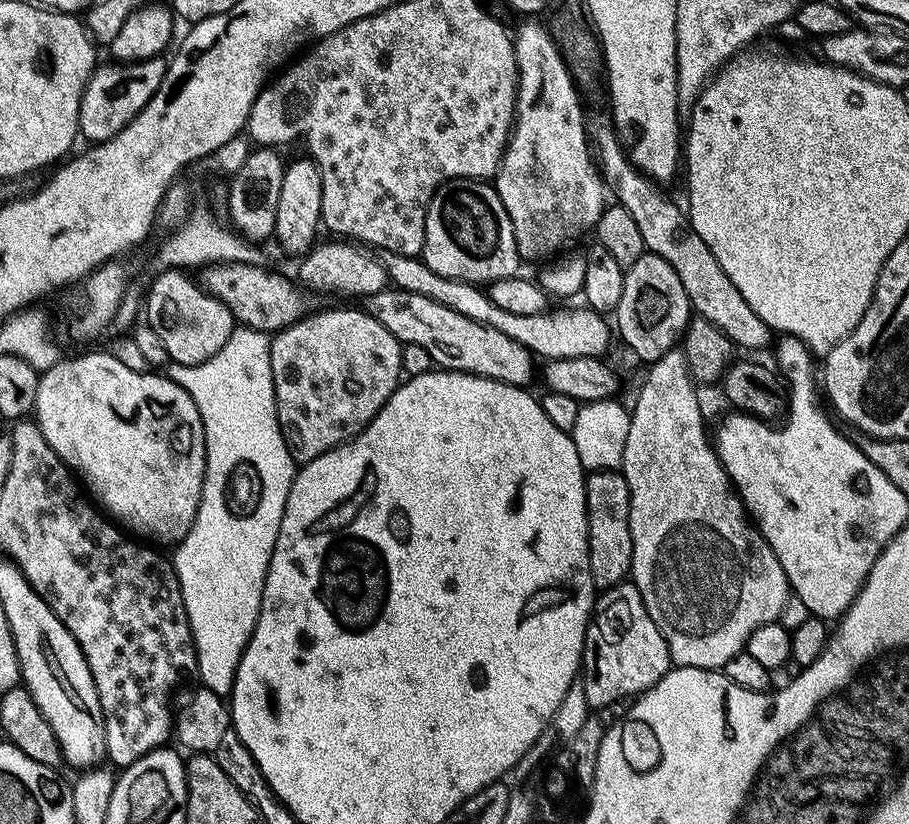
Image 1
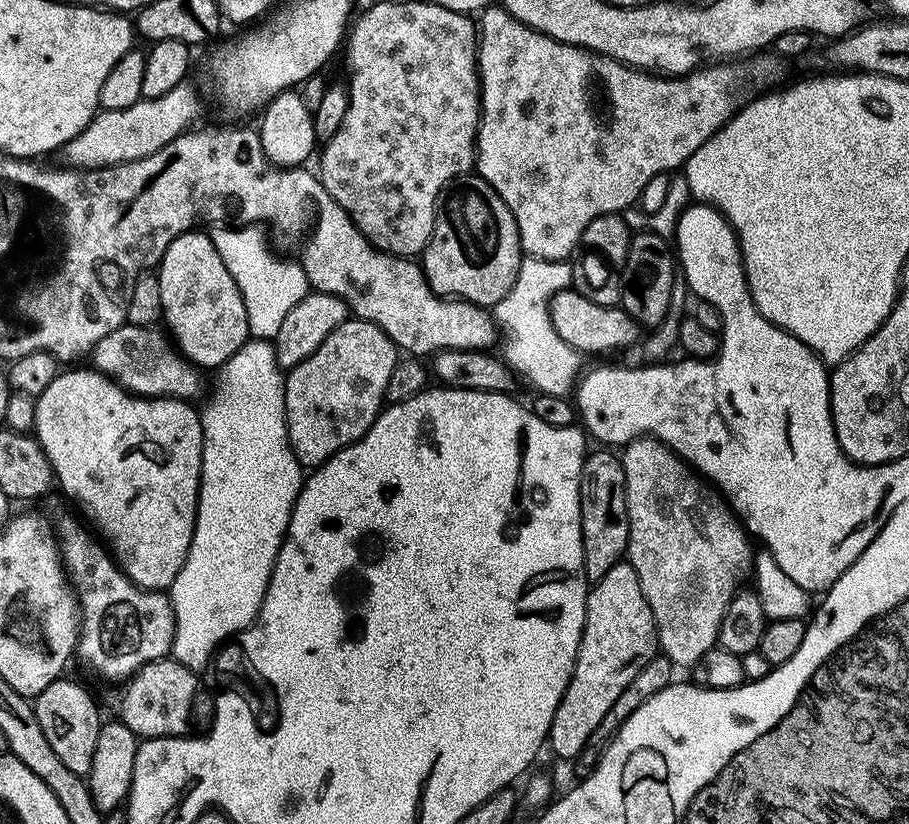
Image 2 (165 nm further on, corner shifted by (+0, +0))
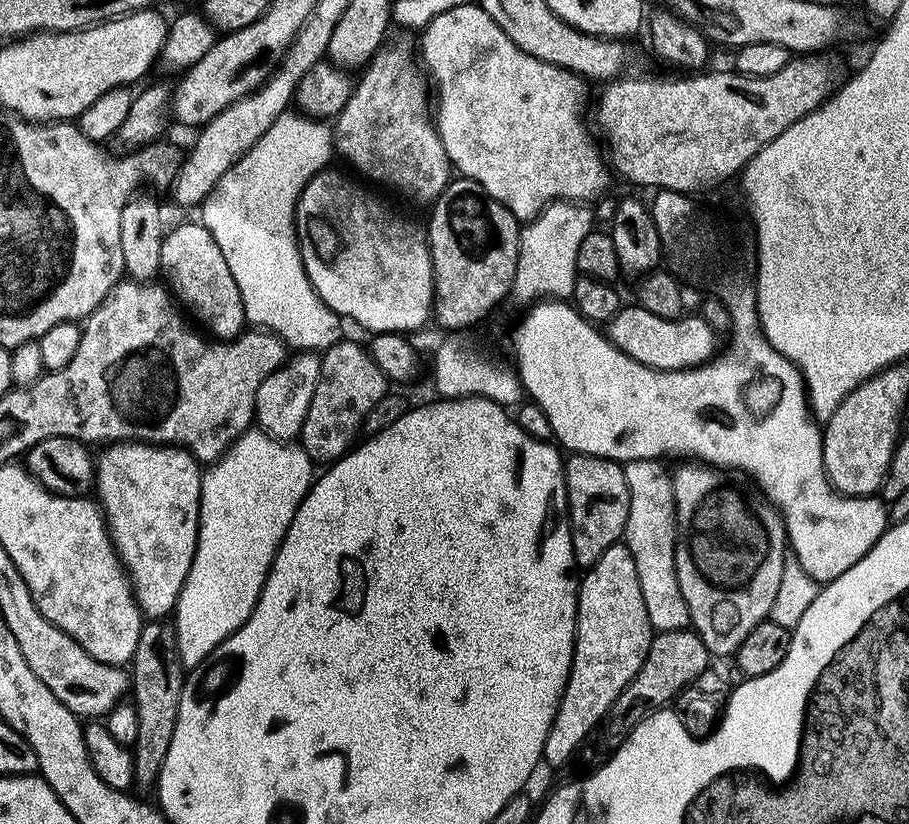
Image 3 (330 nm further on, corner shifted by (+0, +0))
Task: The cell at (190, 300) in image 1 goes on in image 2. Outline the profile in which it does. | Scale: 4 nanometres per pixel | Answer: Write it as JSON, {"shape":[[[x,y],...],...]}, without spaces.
{"shape":[[[193,230],[174,238],[160,260],[158,277],[162,320],[168,323],[175,347],[193,365],[216,370],[248,343],[250,333],[242,294],[218,254],[215,239],[204,232]]]}

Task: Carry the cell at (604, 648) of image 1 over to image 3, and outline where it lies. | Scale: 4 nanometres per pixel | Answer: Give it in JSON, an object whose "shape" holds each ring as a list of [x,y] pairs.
{"shape":[[[621,542],[610,546],[610,550],[606,550],[606,554],[602,554],[602,558],[598,558],[598,562],[594,562],[592,568],[587,569],[583,573],[584,581],[581,579],[578,584],[576,593],[576,645],[572,651],[572,669],[568,675],[568,681],[564,687],[564,693],[560,699],[560,705],[556,711],[554,722],[550,726],[550,730],[546,734],[546,742],[544,743],[543,763],[549,764],[552,768],[560,768],[576,751],[580,748],[580,743],[591,734],[592,731],[597,731],[598,725],[608,715],[610,706],[614,706],[614,698],[618,698],[618,694],[622,694],[622,690],[626,690],[626,686],[634,678],[634,674],[638,674],[638,670],[642,666],[642,662],[646,662],[646,654],[650,650],[650,642],[654,635],[654,629],[650,618],[646,614],[646,602],[642,602],[642,586],[638,586],[638,566],[634,566],[634,558],[630,554],[628,545]]]}

